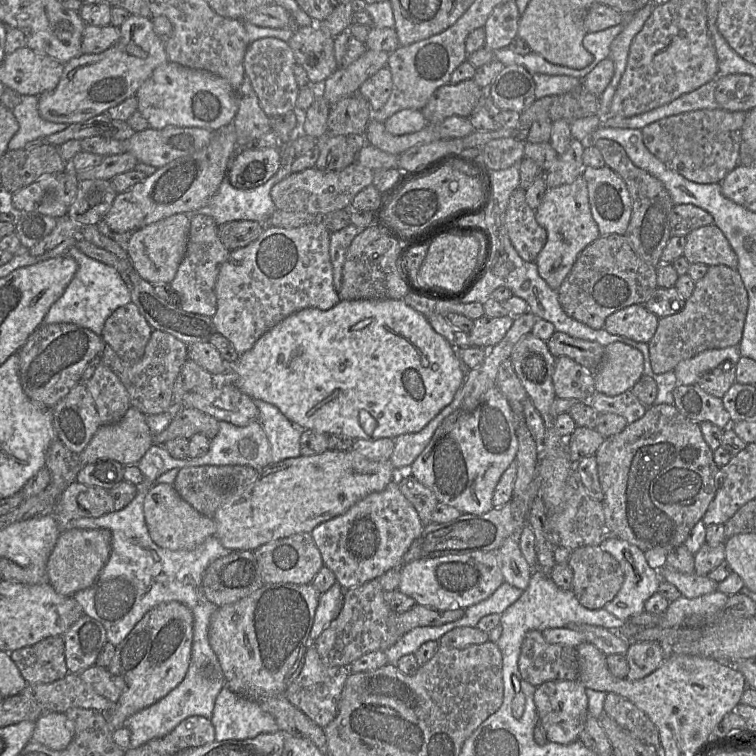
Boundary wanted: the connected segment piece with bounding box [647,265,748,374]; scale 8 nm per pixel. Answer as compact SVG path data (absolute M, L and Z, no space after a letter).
M725 265L709 266L703 278L695 282L692 295L685 300L685 306L677 313L659 318L656 332L647 343L653 372L663 374L672 371L683 360L710 349L738 346L742 339L748 310L748 293L737 269Z

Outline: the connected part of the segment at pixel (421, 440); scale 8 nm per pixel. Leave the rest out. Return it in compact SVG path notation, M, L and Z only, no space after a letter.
M458 389L453 401L444 407L421 431L403 434L394 439L394 449L390 458L397 477L408 470L415 459L425 449L441 422L454 411L462 408L463 389Z

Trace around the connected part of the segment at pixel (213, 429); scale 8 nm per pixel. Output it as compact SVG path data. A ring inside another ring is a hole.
M183 408L177 412L169 426L153 437L153 444L164 446L176 438L189 439L202 434L210 441L219 431L219 421L207 413L192 408Z

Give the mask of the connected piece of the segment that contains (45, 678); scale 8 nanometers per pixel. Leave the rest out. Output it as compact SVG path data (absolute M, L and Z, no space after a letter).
M62 636L48 637L32 646L7 653L9 653L10 658L16 664L28 685L52 683L69 673L66 666L65 646Z

